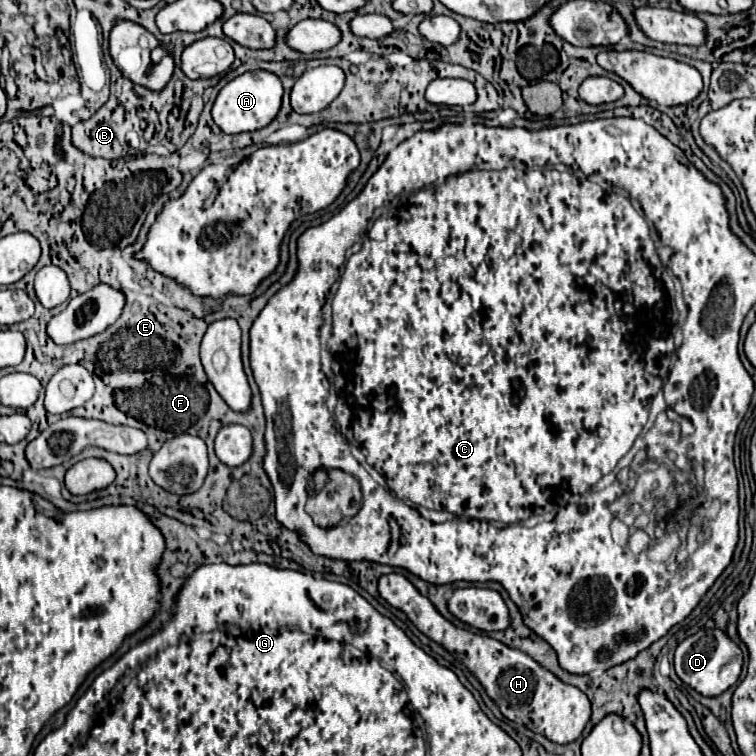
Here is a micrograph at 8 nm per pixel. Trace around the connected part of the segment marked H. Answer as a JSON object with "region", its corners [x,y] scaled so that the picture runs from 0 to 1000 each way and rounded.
{"region":[[[530,758],[507,761],[501,766],[501,784],[517,803],[533,808],[557,837],[586,853],[602,872],[607,872],[634,898],[642,917],[657,930],[660,940],[671,951],[692,956],[702,967],[713,967],[737,985],[747,985],[769,975],[782,951],[782,930],[771,914],[739,901],[729,888],[718,885],[692,861],[676,858],[663,848],[626,837],[620,832],[604,832],[599,824],[583,816],[573,798],[557,787]]]}

